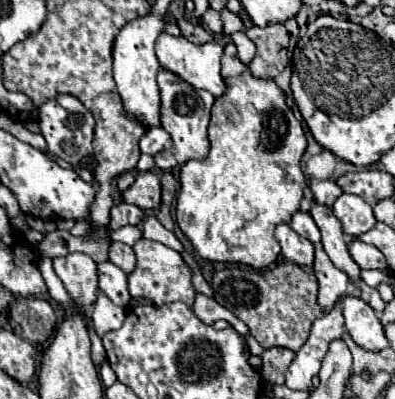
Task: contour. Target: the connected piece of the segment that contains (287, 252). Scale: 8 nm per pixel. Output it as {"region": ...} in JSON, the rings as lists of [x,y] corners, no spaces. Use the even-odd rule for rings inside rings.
{"region":[[[279,224],[275,228],[275,238],[279,242],[282,255],[299,266],[313,266],[313,244],[301,238],[289,224]]]}

